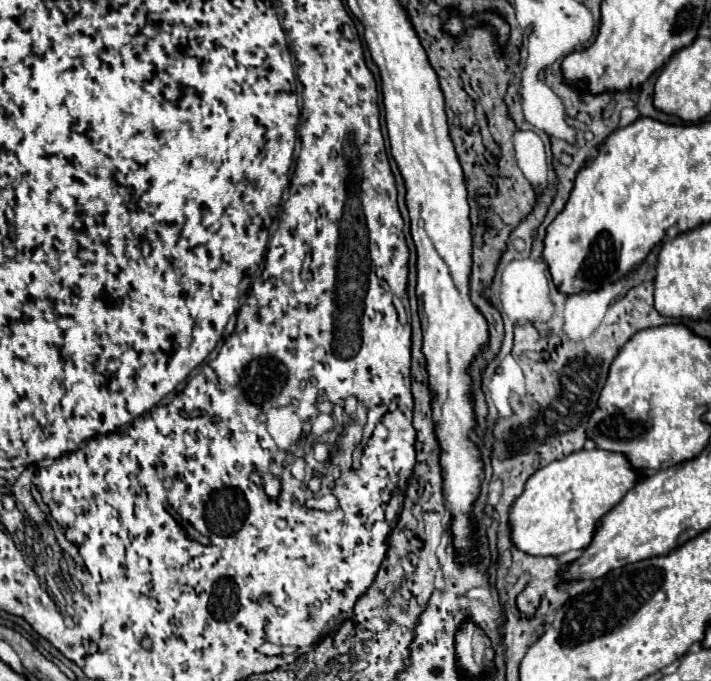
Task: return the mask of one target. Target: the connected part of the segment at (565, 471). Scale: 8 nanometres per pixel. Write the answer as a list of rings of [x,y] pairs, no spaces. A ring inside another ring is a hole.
[[[601,448],[579,450],[539,468],[511,508],[513,544],[533,556],[561,556],[587,548],[591,536],[595,536],[595,520],[615,508],[635,480],[639,480],[639,472],[627,464],[627,456]]]

